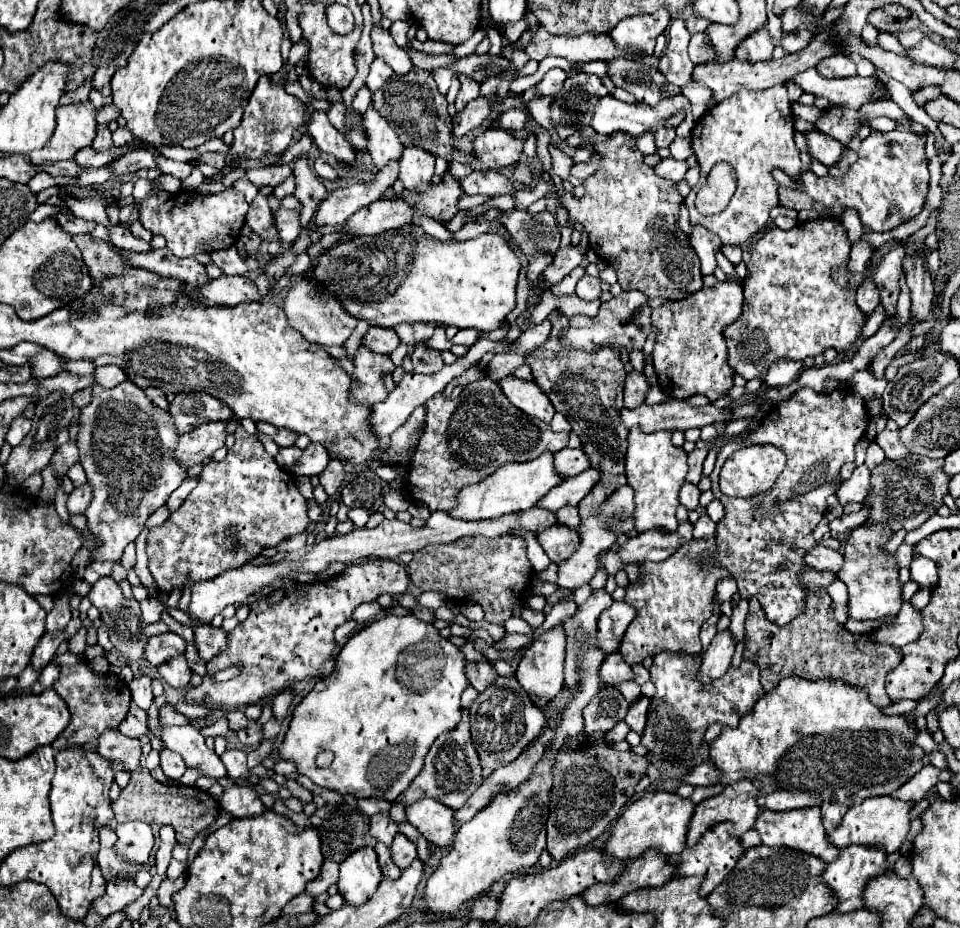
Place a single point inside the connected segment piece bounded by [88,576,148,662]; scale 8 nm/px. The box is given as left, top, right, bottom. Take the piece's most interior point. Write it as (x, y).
(125, 625)

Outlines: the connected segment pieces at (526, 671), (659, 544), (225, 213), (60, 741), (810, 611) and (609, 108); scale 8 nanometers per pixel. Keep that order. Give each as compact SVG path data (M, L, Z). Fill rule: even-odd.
M556 626L548 632L544 632L522 656L518 670L516 670L516 680L520 682L520 686L528 692L528 696L532 698L532 704L538 708L544 708L560 690L562 690L562 682L564 682L564 630L562 626Z
M688 520L682 522L676 532L664 534L660 530L650 530L630 538L626 544L620 546L618 552L608 550L600 554L600 568L604 568L606 574L614 576L628 564L662 562L670 554L674 554L680 546L684 546L688 540L692 540L692 524Z
M234 188L214 196L202 196L198 192L184 192L168 198L158 204L156 196L150 196L140 206L140 222L152 234L160 234L166 238L168 248L176 258L190 258L198 252L214 252L222 248L230 248L240 238L240 228L244 226L244 218L248 212L248 202L244 194Z
M78 662L74 666L62 666L60 678L56 680L56 684L52 688L62 696L62 700L66 702L66 706L72 714L66 730L52 742L52 748L56 752L64 750L64 748L82 746L82 744L98 738L104 730L118 728L120 722L126 718L128 706L132 700L130 690L126 690L126 684L118 676L94 674L86 662Z
M822 590L818 594L808 594L806 610L782 628L764 618L764 610L760 608L756 597L750 598L748 604L750 610L746 617L744 658L752 660L760 668L760 682L766 692L774 690L778 682L788 676L802 676L806 680L840 678L852 686L866 688L872 704L880 708L892 704L892 700L884 692L884 680L886 674L898 666L902 650L890 644L874 642L870 640L870 636L858 638L852 632L848 632L842 624L834 620L834 606L828 592Z
M608 94L600 100L600 108L592 114L590 126L598 134L612 134L624 130L626 134L642 136L644 132L658 128L666 118L676 114L680 108L690 110L690 102L682 94L666 96L656 106L624 104Z

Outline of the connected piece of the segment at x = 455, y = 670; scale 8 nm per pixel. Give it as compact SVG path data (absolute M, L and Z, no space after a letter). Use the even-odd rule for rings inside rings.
M384 616L372 624L368 624L364 630L360 630L358 634L354 634L344 646L342 650L338 652L336 656L336 662L334 662L334 670L320 678L314 686L314 690L296 706L294 714L292 714L292 722L290 722L290 728L284 736L284 742L280 746L280 756L284 760L292 760L296 766L298 766L298 772L300 774L306 774L316 786L322 786L322 788L328 788L328 790L336 790L340 794L352 794L356 798L384 798L388 802L394 802L408 786L410 782L418 776L422 764L424 764L424 756L428 754L432 742L442 734L442 732L448 732L448 730L454 730L460 722L460 696L462 692L468 688L468 678L466 678L466 658L464 658L464 652L460 648L456 648L450 640L442 638L438 634L438 630L434 628L434 624L426 624L422 620L418 620L416 616ZM322 750L330 750L334 752L334 762L328 766L328 768L318 768L316 766L316 756L318 752Z

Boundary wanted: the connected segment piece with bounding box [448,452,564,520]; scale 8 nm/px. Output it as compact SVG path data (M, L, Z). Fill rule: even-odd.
M544 452L532 462L522 462L522 464L512 462L506 466L500 466L492 476L488 476L480 484L462 488L458 494L458 506L452 508L448 514L460 520L486 520L486 518L498 518L510 512L522 512L522 510L534 508L538 500L542 500L562 480L564 478L554 468L552 454Z

